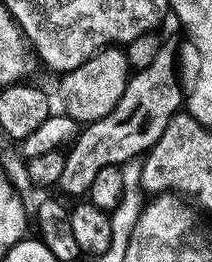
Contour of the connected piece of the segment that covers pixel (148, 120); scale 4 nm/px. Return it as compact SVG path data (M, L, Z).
M161 45L158 57L150 65L135 71L122 92L122 100L114 104L114 112L102 116L102 120L89 122L77 133L74 141L67 147L62 176L58 190L64 194L87 195L94 176L107 166L121 166L132 158L140 158L166 132L166 124L181 109L186 94L176 83L176 54L168 47Z

